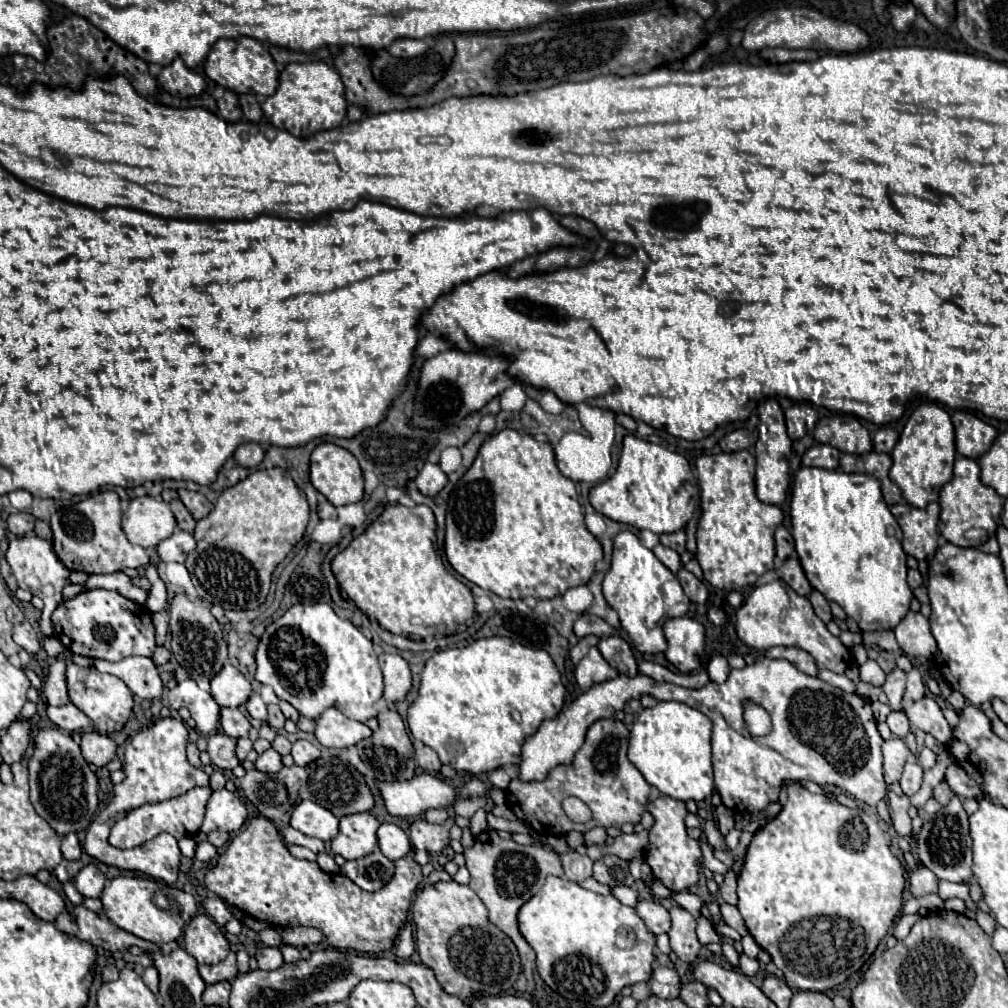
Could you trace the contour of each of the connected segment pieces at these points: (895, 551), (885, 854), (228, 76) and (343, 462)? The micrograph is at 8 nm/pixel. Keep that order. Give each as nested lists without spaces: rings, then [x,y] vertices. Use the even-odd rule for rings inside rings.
[[[802,466],[792,486],[792,536],[800,564],[810,584],[828,600],[836,602],[862,632],[892,630],[908,612],[912,590],[906,582],[906,554],[902,550],[902,530],[882,498],[880,482],[870,474],[846,474]]]
[[[788,786],[786,790],[786,804],[782,806],[780,814],[770,820],[766,826],[762,826],[746,852],[744,858],[744,866],[738,874],[738,910],[744,916],[744,922],[748,926],[748,932],[752,934],[752,938],[758,942],[760,948],[764,948],[766,952],[770,952],[774,964],[784,972],[784,978],[788,982],[788,986],[792,990],[816,990],[816,992],[826,992],[834,986],[838,986],[840,982],[844,982],[850,974],[858,972],[862,968],[862,964],[872,956],[872,952],[876,950],[876,946],[880,944],[880,940],[886,936],[888,928],[892,926],[894,918],[898,916],[900,908],[902,908],[902,892],[904,892],[904,868],[900,864],[900,860],[890,852],[890,846],[886,844],[884,838],[884,830],[880,828],[878,820],[874,820],[872,816],[868,816],[862,808],[848,808],[844,804],[840,804],[838,800],[832,800],[824,794],[812,794],[802,786]]]
[[[234,38],[234,40],[218,40],[204,64],[204,72],[210,80],[216,84],[238,92],[238,94],[262,94],[272,96],[278,88],[278,68],[270,56],[270,52],[264,48],[260,40],[254,38]]]
[[[320,444],[310,458],[312,486],[334,506],[360,502],[364,498],[364,478],[358,460],[336,444]]]

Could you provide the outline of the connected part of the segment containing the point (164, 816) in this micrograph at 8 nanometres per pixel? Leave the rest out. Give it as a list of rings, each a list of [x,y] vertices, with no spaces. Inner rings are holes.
[[[208,786],[192,788],[178,798],[170,798],[170,800],[164,800],[164,802],[158,802],[158,804],[146,804],[138,810],[132,810],[122,820],[118,820],[114,824],[108,842],[116,848],[136,848],[136,846],[144,844],[146,840],[154,838],[160,832],[168,832],[176,840],[180,840],[184,836],[196,836],[198,830],[200,830],[200,824],[202,824],[202,818],[204,818],[204,808],[206,808],[206,802],[208,802],[210,794],[212,794],[212,790]]]

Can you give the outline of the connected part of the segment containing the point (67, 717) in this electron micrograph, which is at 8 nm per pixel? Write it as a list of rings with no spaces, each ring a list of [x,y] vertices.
[[[66,704],[66,706],[50,706],[48,708],[48,718],[62,730],[68,730],[68,732],[74,732],[74,730],[82,730],[82,728],[88,728],[92,726],[92,720],[82,712],[78,710],[74,704]]]

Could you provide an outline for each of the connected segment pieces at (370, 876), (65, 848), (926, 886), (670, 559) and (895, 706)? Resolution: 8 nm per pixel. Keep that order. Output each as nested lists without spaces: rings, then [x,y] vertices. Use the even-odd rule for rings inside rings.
[[[374,850],[372,854],[350,860],[342,866],[342,874],[348,876],[354,884],[358,884],[362,890],[380,890],[384,888],[392,876],[394,876],[394,862],[390,862],[380,850]]]
[[[68,832],[62,840],[62,854],[66,860],[78,860],[82,854],[82,846],[78,842],[78,836],[74,832]]]
[[[916,864],[910,874],[910,894],[914,898],[920,898],[920,896],[936,892],[936,890],[938,890],[938,878],[922,864]]]
[[[658,544],[654,550],[652,550],[656,556],[658,556],[658,560],[666,566],[666,568],[670,568],[674,574],[682,568],[682,562],[680,562],[680,556],[672,550],[672,548],[666,548],[666,546],[662,546],[662,544]]]
[[[896,668],[892,670],[888,676],[886,676],[886,682],[882,686],[882,690],[886,692],[888,700],[890,700],[890,708],[892,710],[902,710],[902,694],[904,694],[904,688],[906,688],[906,674]]]

